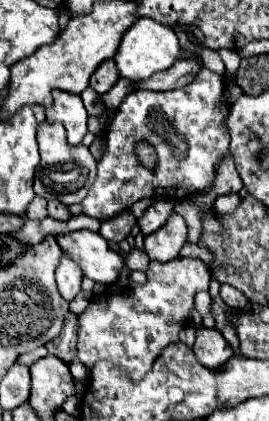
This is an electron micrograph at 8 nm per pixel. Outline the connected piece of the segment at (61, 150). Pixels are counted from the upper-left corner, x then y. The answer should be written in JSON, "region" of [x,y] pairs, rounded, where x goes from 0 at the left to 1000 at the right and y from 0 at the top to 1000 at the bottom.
{"region":[[[175,285],[141,304],[141,347],[156,390],[357,390],[342,366],[268,366],[271,349],[245,333],[245,311],[223,292],[182,292]]]}

